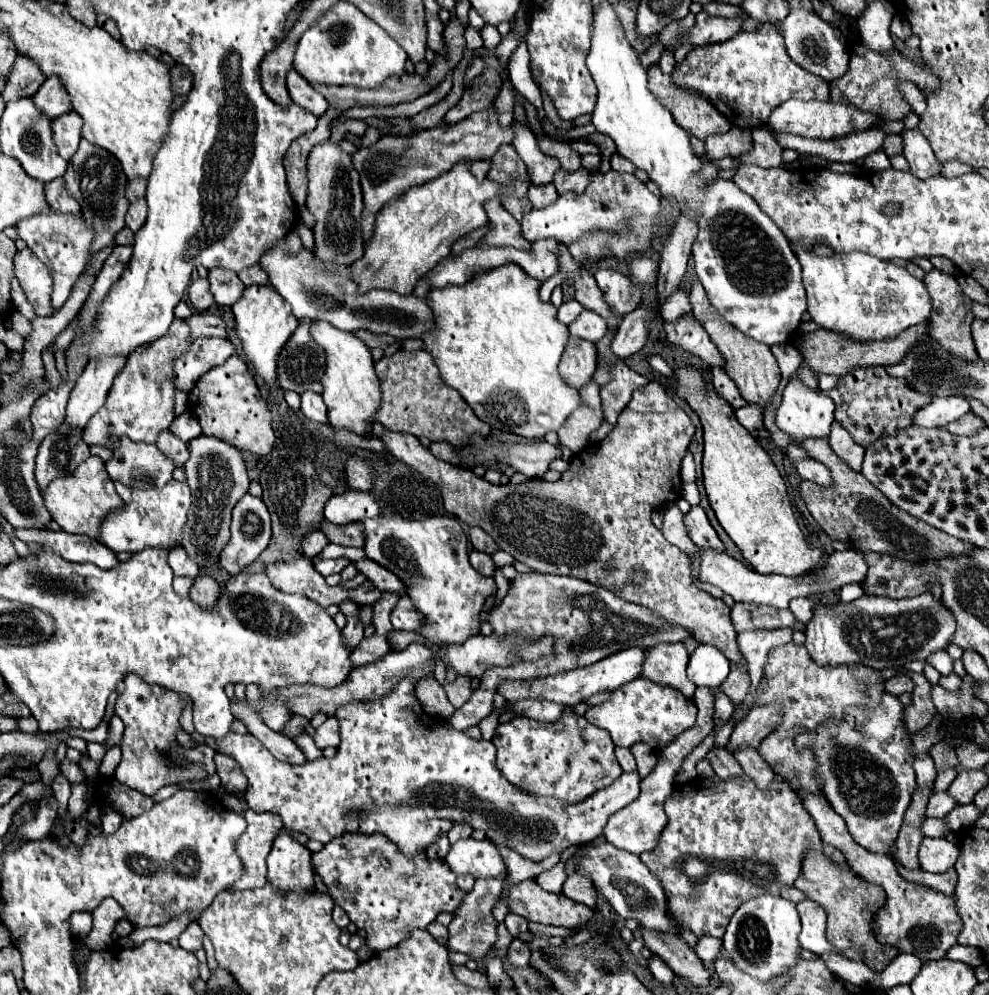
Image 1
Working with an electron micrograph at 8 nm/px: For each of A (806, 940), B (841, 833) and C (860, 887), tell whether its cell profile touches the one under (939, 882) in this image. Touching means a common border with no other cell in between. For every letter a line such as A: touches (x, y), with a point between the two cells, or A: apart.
A: apart
B: touches (920, 883)
C: apart

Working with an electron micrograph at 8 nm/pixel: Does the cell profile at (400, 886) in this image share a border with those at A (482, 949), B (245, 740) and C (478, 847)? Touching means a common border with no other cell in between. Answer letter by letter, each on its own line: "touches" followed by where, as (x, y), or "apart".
A: touches (459, 904)
B: touches (383, 835)
C: touches (449, 868)

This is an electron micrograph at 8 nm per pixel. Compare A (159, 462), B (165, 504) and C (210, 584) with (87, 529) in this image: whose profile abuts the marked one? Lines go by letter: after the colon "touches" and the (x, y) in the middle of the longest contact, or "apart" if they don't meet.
A: touches (106, 473)
B: touches (108, 516)
C: apart

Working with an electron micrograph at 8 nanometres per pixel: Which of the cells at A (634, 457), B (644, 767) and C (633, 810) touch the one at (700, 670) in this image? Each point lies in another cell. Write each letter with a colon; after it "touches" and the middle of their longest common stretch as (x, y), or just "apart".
A: touches (717, 649)
B: apart
C: touches (705, 686)

